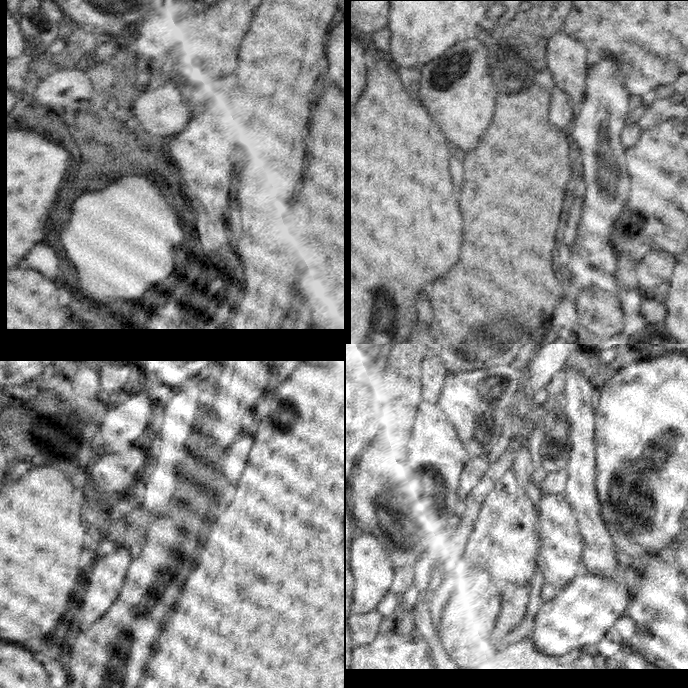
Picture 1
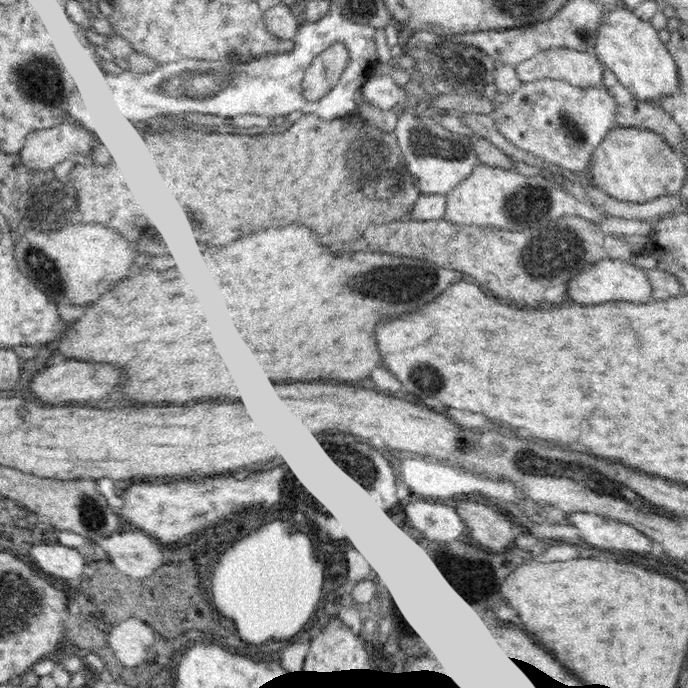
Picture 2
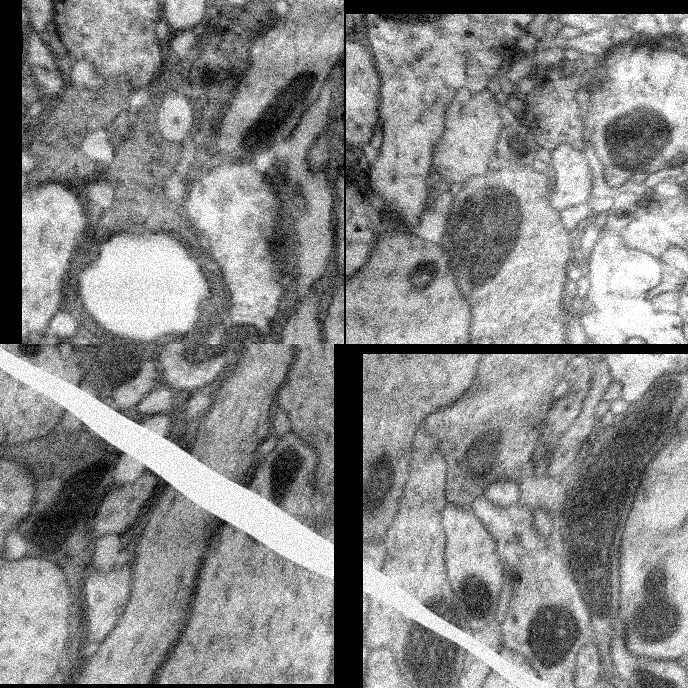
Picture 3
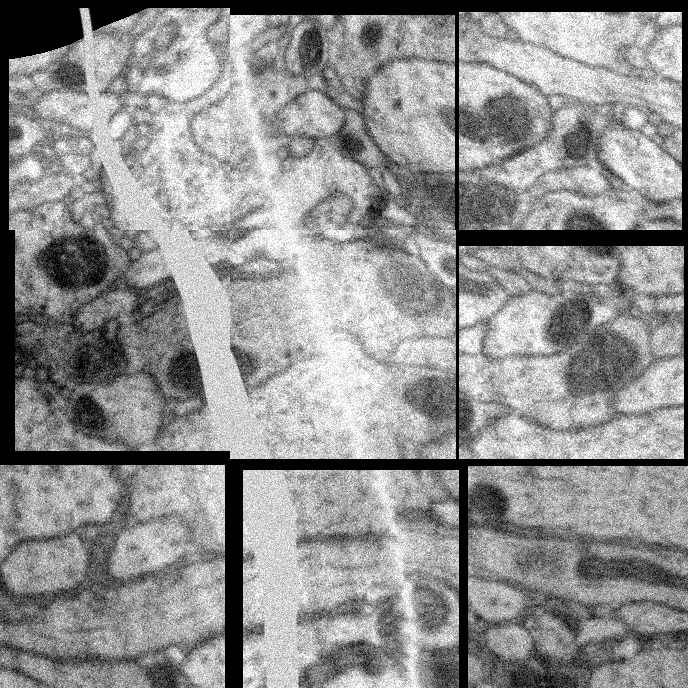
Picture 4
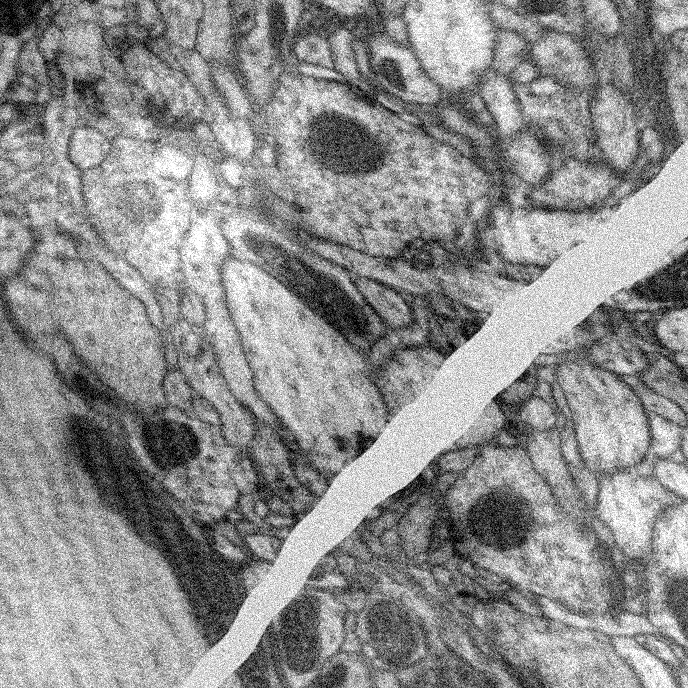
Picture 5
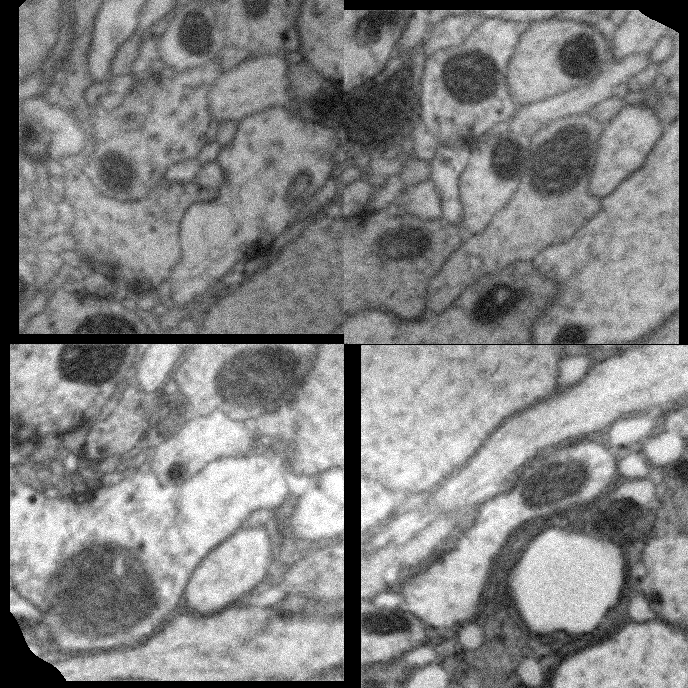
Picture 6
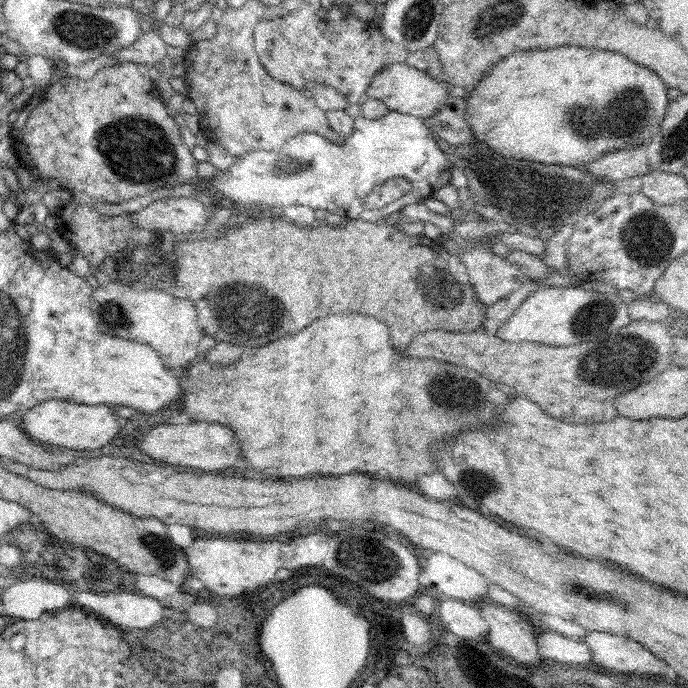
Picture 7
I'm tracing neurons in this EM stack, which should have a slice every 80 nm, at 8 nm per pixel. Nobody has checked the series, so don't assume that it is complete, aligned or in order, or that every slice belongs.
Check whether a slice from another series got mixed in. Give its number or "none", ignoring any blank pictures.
5

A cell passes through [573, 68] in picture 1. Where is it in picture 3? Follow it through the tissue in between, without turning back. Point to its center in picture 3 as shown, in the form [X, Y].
[574, 179]

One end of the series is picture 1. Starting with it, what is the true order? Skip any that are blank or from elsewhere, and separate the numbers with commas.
1, 2, 4, 7, 6, 3

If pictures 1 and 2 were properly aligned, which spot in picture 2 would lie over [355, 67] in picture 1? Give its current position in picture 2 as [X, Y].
[52, 374]

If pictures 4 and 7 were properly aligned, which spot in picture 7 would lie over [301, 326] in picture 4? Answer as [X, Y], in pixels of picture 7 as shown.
[325, 281]

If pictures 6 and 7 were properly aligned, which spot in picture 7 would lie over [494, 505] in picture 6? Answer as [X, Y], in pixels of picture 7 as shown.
[316, 532]

